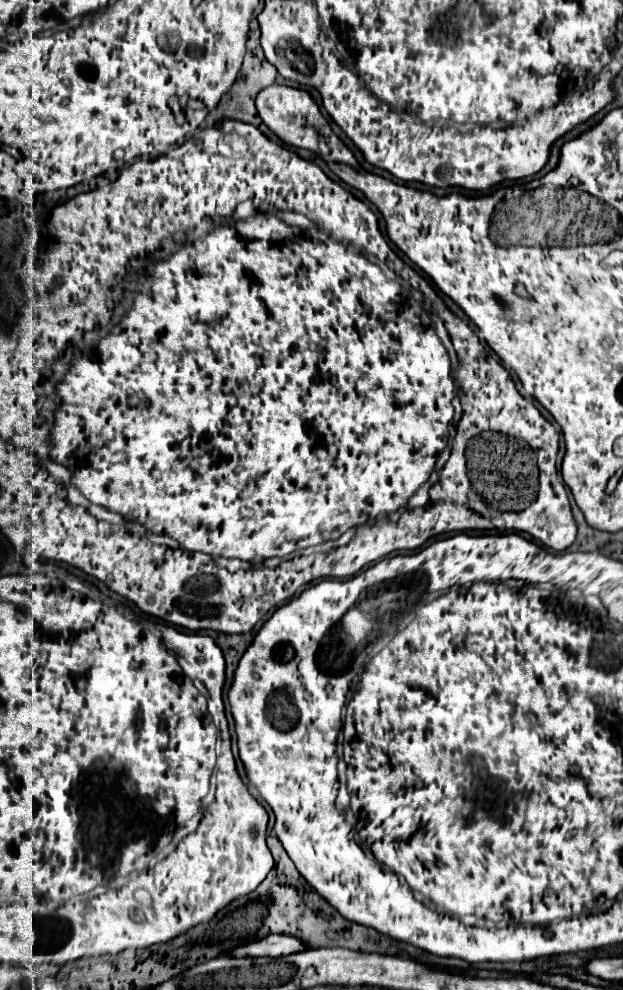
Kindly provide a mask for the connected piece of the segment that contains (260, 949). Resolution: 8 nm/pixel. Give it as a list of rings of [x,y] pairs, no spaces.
[[[268,935],[256,943],[248,943],[232,951],[230,955],[268,955],[268,957],[280,957],[280,955],[292,955],[306,951],[308,945],[302,939],[290,937],[290,935]]]

